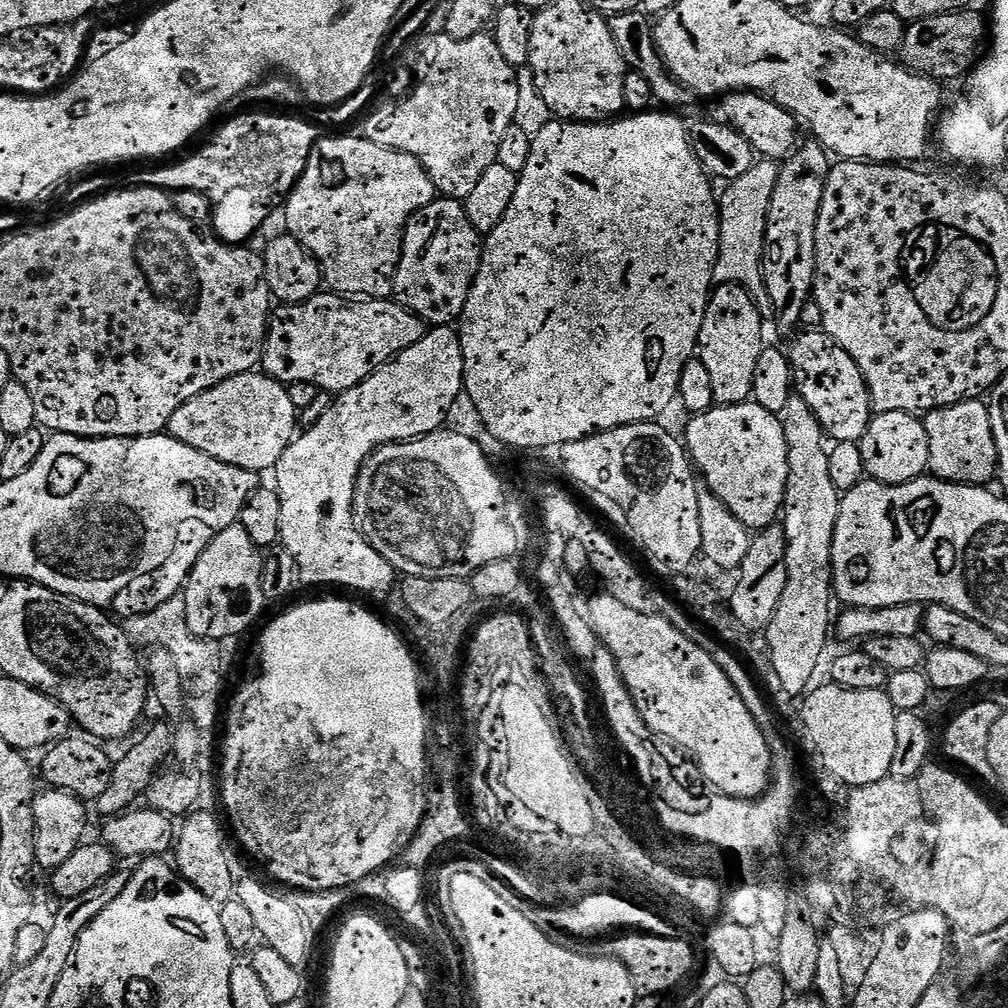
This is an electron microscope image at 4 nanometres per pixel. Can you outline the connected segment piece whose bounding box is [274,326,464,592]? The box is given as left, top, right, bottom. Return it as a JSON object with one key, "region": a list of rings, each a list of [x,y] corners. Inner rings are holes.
{"region":[[[436,326],[431,330],[425,331],[421,340],[414,342],[414,346],[402,350],[393,360],[388,360],[378,370],[371,372],[361,384],[339,393],[339,395],[333,399],[332,405],[326,410],[326,414],[322,414],[322,418],[318,418],[318,422],[307,425],[307,427],[297,435],[292,445],[284,451],[282,458],[275,466],[274,477],[276,476],[276,481],[274,481],[274,487],[276,493],[280,495],[280,501],[282,502],[282,522],[280,523],[279,543],[296,560],[296,570],[301,581],[304,579],[308,584],[341,584],[344,588],[357,588],[360,592],[384,592],[391,586],[394,569],[390,566],[390,562],[386,562],[386,558],[382,558],[382,554],[378,554],[378,550],[374,550],[368,545],[364,535],[356,528],[356,520],[352,516],[356,479],[362,470],[362,466],[367,462],[368,457],[371,456],[377,448],[381,448],[383,444],[411,442],[420,439],[422,436],[428,436],[431,432],[441,431],[441,429],[445,427],[444,419],[451,414],[452,407],[456,404],[456,399],[462,396],[463,392],[464,355],[462,354],[460,333],[452,326]]]}

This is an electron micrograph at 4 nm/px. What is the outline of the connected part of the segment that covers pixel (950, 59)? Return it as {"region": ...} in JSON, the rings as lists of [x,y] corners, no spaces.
{"region":[[[961,10],[911,21],[904,29],[904,41],[898,53],[904,67],[937,82],[967,77],[981,55],[980,43],[986,40],[985,17],[983,20],[972,11]]]}

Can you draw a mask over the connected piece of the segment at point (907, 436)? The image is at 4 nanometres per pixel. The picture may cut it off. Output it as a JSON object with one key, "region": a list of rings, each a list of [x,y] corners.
{"region":[[[878,412],[859,442],[865,473],[879,484],[905,484],[929,471],[930,446],[921,417],[905,412]]]}

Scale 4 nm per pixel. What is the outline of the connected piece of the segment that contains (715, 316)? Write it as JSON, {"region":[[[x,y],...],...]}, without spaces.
{"region":[[[716,284],[713,287],[696,346],[698,359],[710,373],[717,405],[746,404],[752,400],[754,369],[766,347],[764,324],[765,317],[761,316],[758,306],[754,306],[750,294],[742,286]]]}

